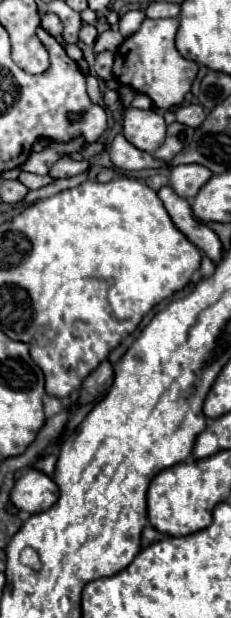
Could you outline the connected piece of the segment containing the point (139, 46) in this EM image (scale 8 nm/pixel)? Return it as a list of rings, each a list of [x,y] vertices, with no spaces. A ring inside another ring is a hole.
[[[177,17],[169,19],[145,19],[137,33],[125,39],[125,43],[115,51],[113,75],[121,85],[127,85],[139,93],[149,95],[149,99],[159,109],[171,109],[183,103],[191,89],[191,83],[199,71],[197,63],[187,61],[175,49],[175,33],[179,27]],[[121,65],[121,71],[119,71]]]

